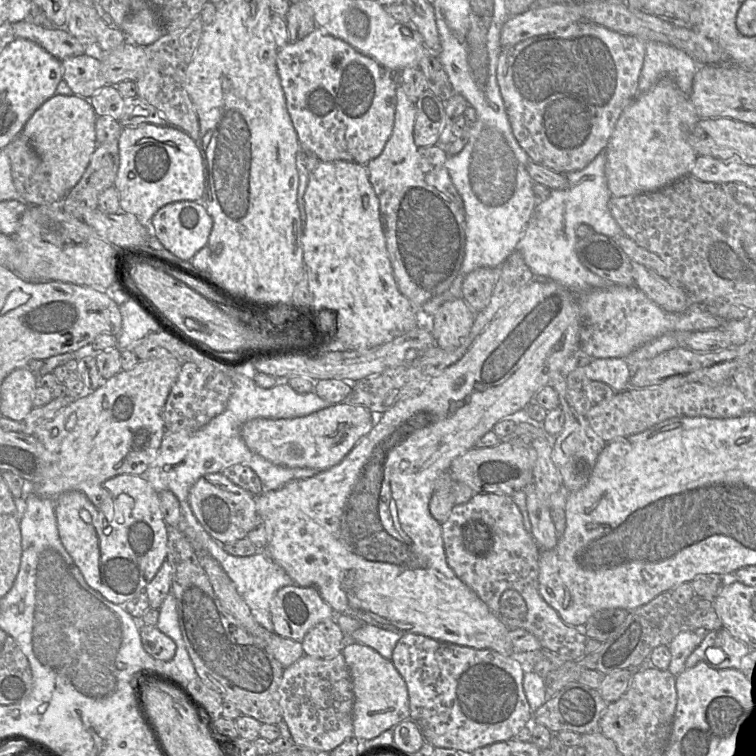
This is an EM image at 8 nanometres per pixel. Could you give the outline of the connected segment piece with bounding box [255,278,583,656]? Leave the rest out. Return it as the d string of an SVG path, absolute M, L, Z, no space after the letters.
M534 278L498 312L459 361L431 378L417 395L398 401L384 412L378 423L358 441L340 463L327 470L319 471L313 477L294 480L278 490L263 492L255 496L257 513L259 519L265 524L269 538L269 543L264 549L265 553L285 570L294 584L316 588L335 614L344 614L363 624L394 632L419 634L444 643L475 649L490 649L504 656L513 656L515 653L509 640L509 629L491 613L476 593L464 584L449 567L443 545L442 524L431 516L429 502L434 493L436 480L449 469L455 458L474 448L477 441L484 434L493 430L496 423L509 415L515 415L516 412L524 412L525 407L533 402L537 392L549 385L553 373L565 371L570 367L573 356L581 346L582 323L581 308L573 292L557 282Z

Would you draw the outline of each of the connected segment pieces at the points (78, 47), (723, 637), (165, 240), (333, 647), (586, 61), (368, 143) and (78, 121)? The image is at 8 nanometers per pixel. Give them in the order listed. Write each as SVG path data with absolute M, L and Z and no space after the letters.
M20 21L9 24L6 34L34 41L60 61L85 54L85 45L65 28L46 29L30 21Z
M725 628L708 632L702 642L688 657L685 667L699 662L716 669L733 668L744 672L753 648L733 637Z
M178 201L160 208L146 226L152 229L152 233L169 252L183 261L190 261L200 249L208 245L213 219L196 201Z
M336 615L331 619L326 619L316 626L314 626L304 637L302 640L302 647L304 650L304 654L313 658L319 659L331 659L342 653L344 647L348 643L348 639L342 633L338 624L336 623Z
M577 22L564 30L502 47L497 82L514 137L530 161L557 173L579 171L603 152L623 110L639 94L646 42L592 22Z
M318 27L302 40L288 42L285 46L279 48L276 57L276 66L284 92L287 110L298 135L299 142L303 147L311 150L323 162L344 160L366 165L370 160L378 157L382 153L392 133L395 120L396 89L398 86L397 74L395 72L386 69L371 57L358 52L348 43L331 36Z
M54 95L33 113L22 130L21 135L28 140L41 160L51 188L61 197L65 197L79 182L98 146L95 129L97 118L98 115L88 99L76 95Z

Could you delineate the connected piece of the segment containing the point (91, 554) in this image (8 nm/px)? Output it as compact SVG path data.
M118 475L106 480L103 488L111 495L113 519L108 521L100 506L92 504L80 491L62 493L54 500L55 515L60 540L65 550L79 569L85 582L107 601L124 606L128 601L144 593L146 586L155 577L166 561L168 526L160 509L158 493L142 477Z

